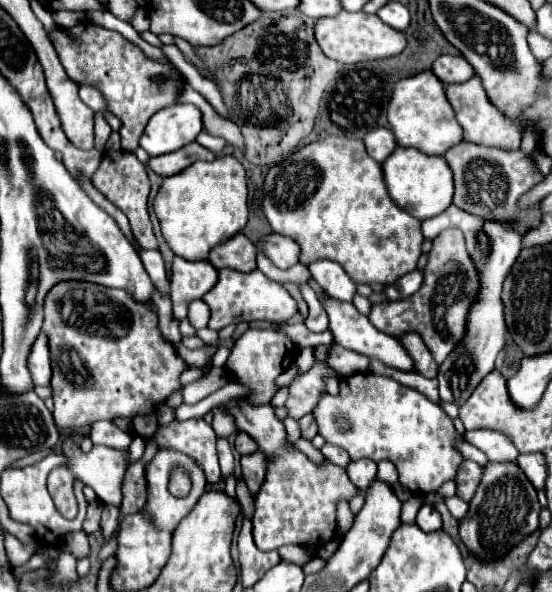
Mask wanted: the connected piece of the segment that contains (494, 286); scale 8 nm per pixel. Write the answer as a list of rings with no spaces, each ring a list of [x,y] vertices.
[[[449,206],[443,214],[429,218],[423,222],[423,236],[435,238],[441,230],[457,226],[465,234],[467,252],[473,258],[473,264],[479,274],[479,294],[475,302],[469,308],[467,314],[467,328],[465,338],[457,348],[445,358],[445,362],[439,366],[439,396],[441,400],[457,402],[459,406],[471,396],[471,392],[477,388],[477,384],[493,370],[497,354],[503,350],[507,340],[507,326],[505,326],[505,312],[501,302],[501,290],[503,282],[509,276],[509,270],[513,268],[513,262],[517,262],[517,254],[521,252],[521,234],[513,230],[517,226],[517,220],[513,222],[487,222],[483,218],[477,218],[475,214],[469,214],[457,206]]]

